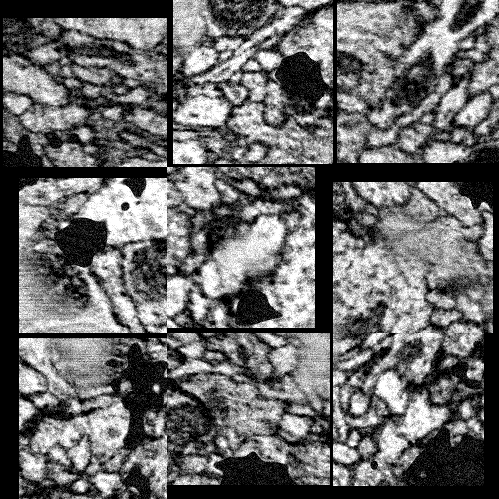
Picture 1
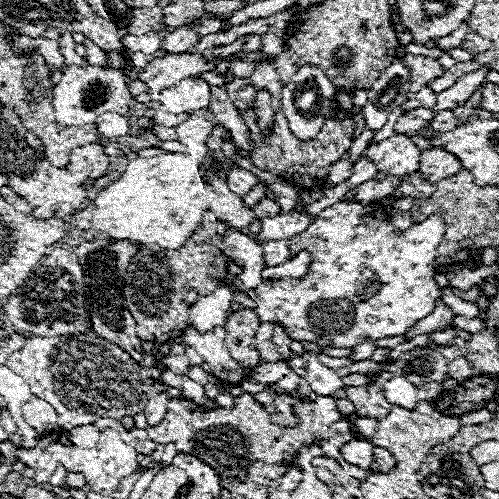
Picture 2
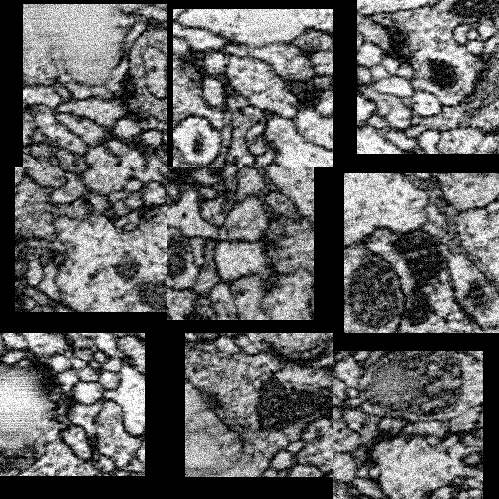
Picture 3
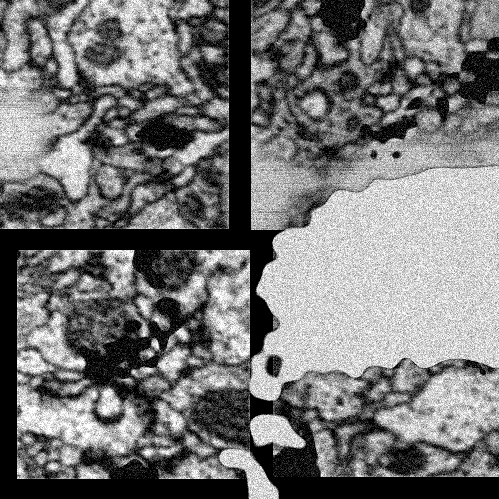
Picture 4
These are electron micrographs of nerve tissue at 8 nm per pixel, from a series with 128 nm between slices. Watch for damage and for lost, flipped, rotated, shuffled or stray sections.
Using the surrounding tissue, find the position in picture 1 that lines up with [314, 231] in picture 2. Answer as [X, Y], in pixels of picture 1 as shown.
[309, 231]

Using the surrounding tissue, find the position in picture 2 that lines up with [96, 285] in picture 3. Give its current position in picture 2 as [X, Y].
[400, 303]

